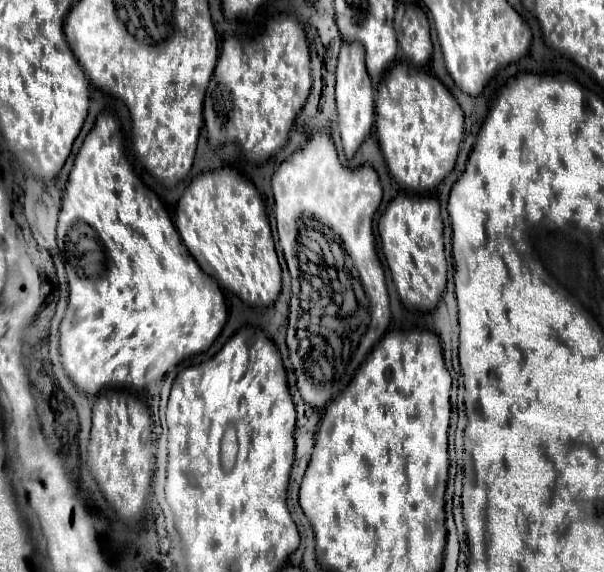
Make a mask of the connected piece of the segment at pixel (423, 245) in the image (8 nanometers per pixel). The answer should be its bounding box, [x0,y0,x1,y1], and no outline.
[377,195,447,311]

